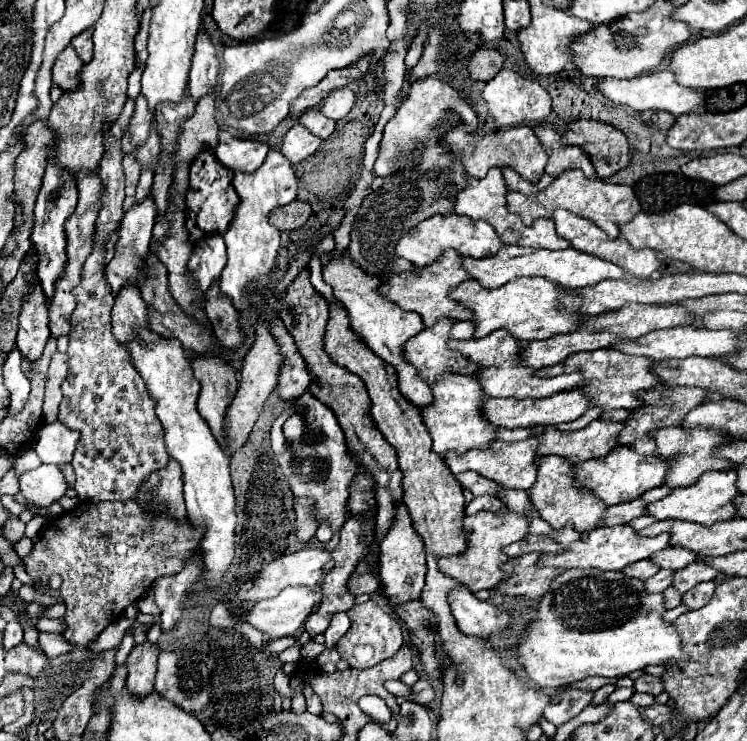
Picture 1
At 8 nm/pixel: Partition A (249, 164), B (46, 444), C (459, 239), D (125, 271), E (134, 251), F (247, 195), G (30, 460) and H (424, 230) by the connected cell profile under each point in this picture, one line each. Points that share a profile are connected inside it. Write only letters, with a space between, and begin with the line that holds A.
A
B
C H
D E
F
G

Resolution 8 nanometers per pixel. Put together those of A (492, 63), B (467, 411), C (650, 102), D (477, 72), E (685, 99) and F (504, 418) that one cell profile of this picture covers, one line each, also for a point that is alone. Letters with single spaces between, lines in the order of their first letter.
A D
B
C E
F

